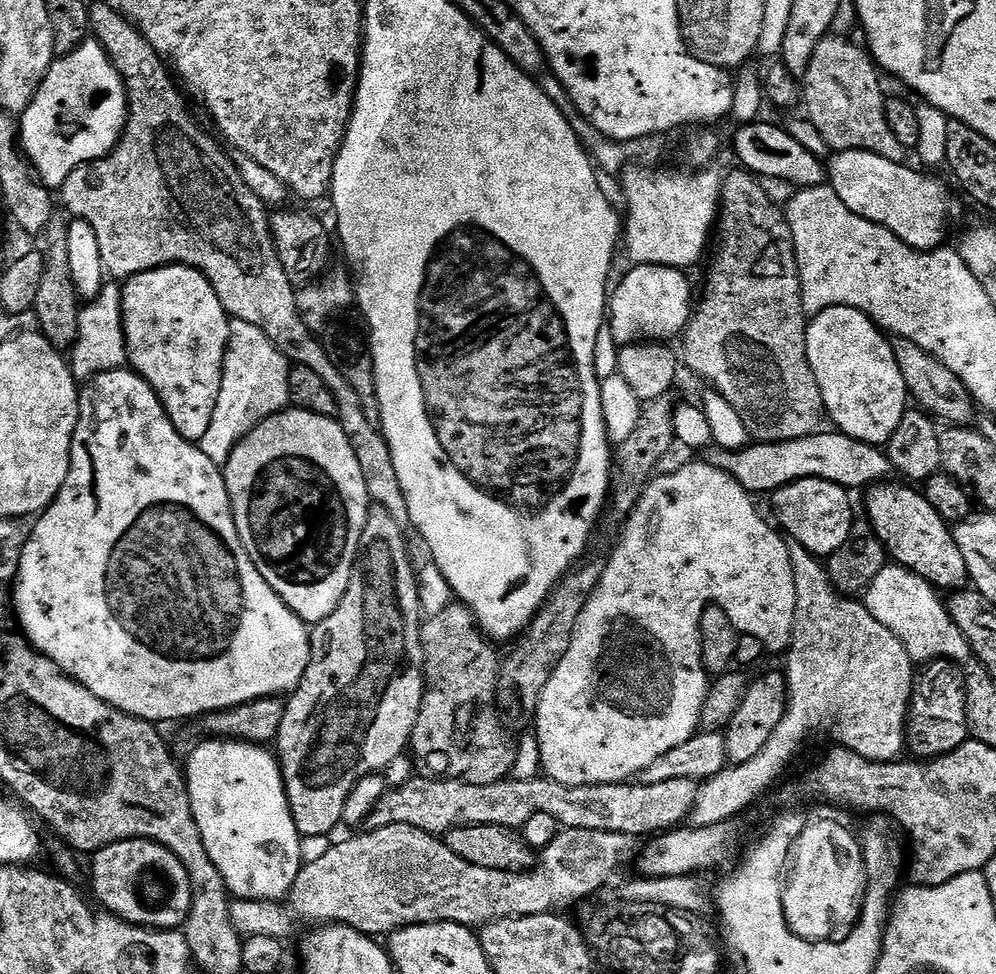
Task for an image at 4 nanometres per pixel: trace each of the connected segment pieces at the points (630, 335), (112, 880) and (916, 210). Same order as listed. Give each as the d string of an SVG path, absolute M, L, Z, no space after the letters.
M653 264L635 265L613 289L608 303L608 323L612 336L619 347L637 343L668 342L670 338L679 337L691 319L694 296L690 292L690 284L681 269L654 266Z
M120 840L91 857L92 888L103 907L125 920L149 930L176 930L188 917L192 891L186 866L166 846L153 840Z
M866 150L837 152L831 158L826 164L827 183L854 214L890 230L919 252L931 252L947 241L948 227L959 214L960 204L942 181Z

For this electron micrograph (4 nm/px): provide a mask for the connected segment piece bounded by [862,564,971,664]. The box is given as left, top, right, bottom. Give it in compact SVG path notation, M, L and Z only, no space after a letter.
M887 564L864 593L862 602L870 610L870 614L902 642L914 663L925 664L940 659L965 663L971 657L971 648L957 624L941 607L942 598L940 600L939 596L939 591L928 580L908 568Z

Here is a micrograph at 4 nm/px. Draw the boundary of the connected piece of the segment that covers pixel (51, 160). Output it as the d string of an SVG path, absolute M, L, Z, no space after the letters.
M95 38L78 45L73 52L53 60L44 79L40 81L29 106L18 120L18 144L40 183L50 190L59 189L66 178L82 164L103 160L111 152L128 116L128 95L106 50Z

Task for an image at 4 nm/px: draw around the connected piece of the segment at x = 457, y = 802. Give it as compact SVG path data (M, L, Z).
M509 778L486 786L474 786L464 780L424 779L428 780L408 780L397 788L396 785L389 787L368 815L367 827L373 829L405 824L433 834L443 834L451 828L461 828L467 824L489 824L520 830L534 814L547 813L557 820L561 829L606 830L633 838L652 838L683 825L691 817L698 791L695 780L653 784L587 784L567 788L565 784L547 778L530 781Z

